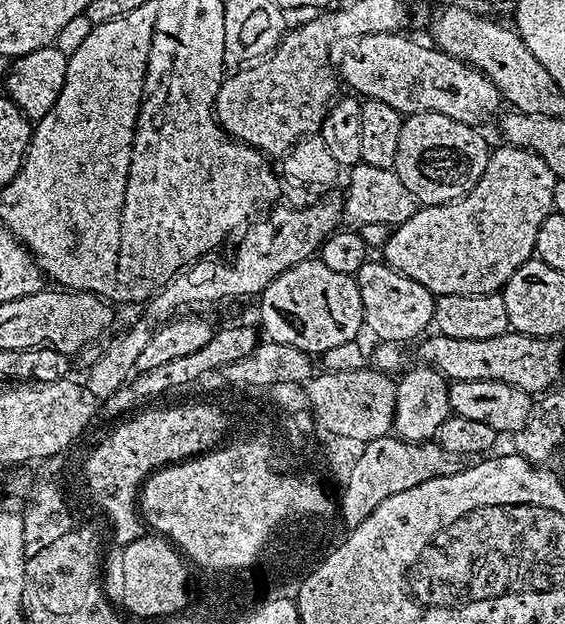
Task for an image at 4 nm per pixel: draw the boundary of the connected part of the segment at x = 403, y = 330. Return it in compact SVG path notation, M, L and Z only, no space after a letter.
M384 262L373 263L364 264L355 277L359 286L359 298L363 298L364 327L368 331L370 328L381 342L401 346L404 345L404 340L416 341L422 335L420 332L432 325L433 293L427 290L427 286L419 286L419 282L399 274L399 270L391 265Z

